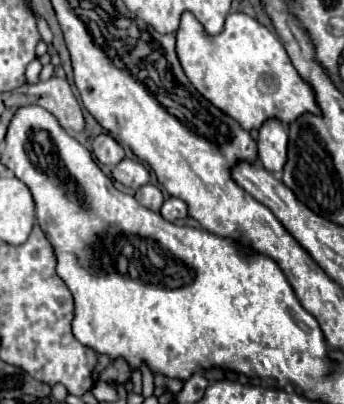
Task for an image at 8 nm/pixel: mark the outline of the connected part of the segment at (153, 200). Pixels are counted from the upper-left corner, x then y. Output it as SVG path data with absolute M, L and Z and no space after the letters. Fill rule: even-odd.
M146 184L146 186L138 188L138 192L136 192L136 200L138 200L142 206L146 206L148 210L158 212L158 210L162 208L164 196L162 196L160 188L156 188L156 186L152 186L152 184Z

